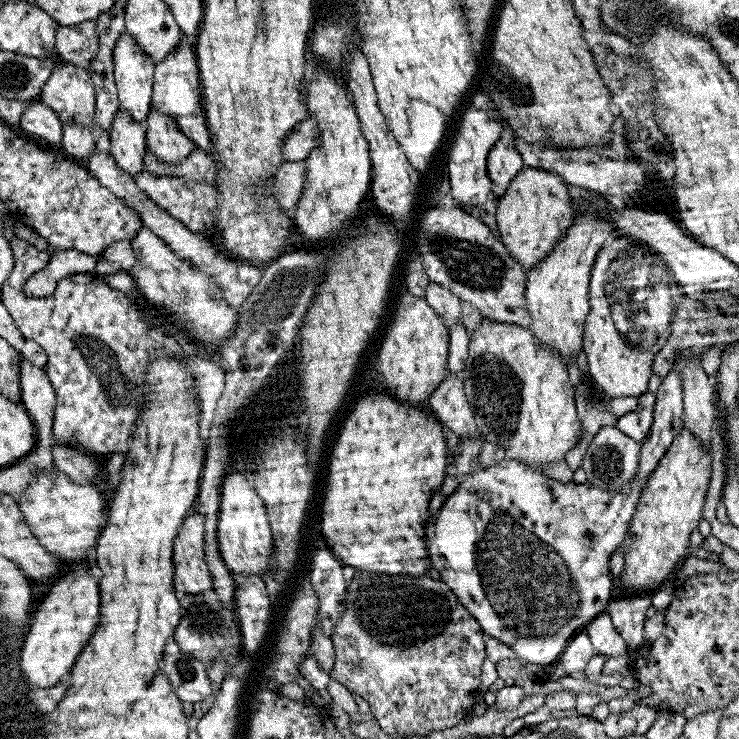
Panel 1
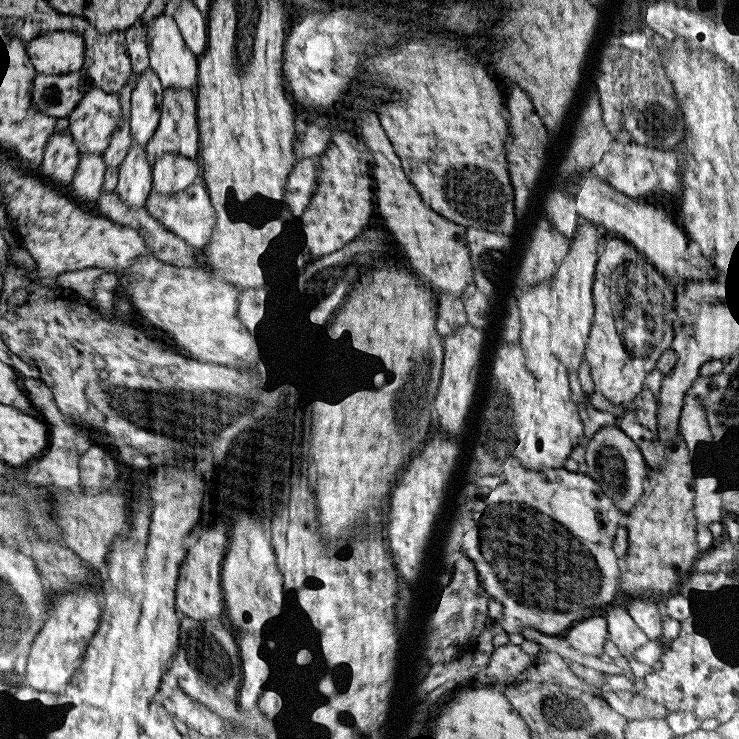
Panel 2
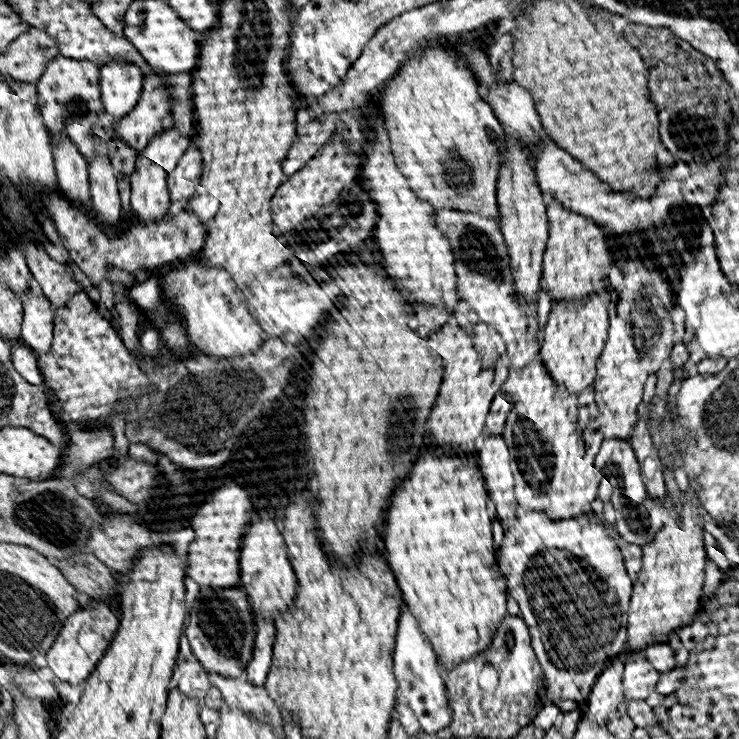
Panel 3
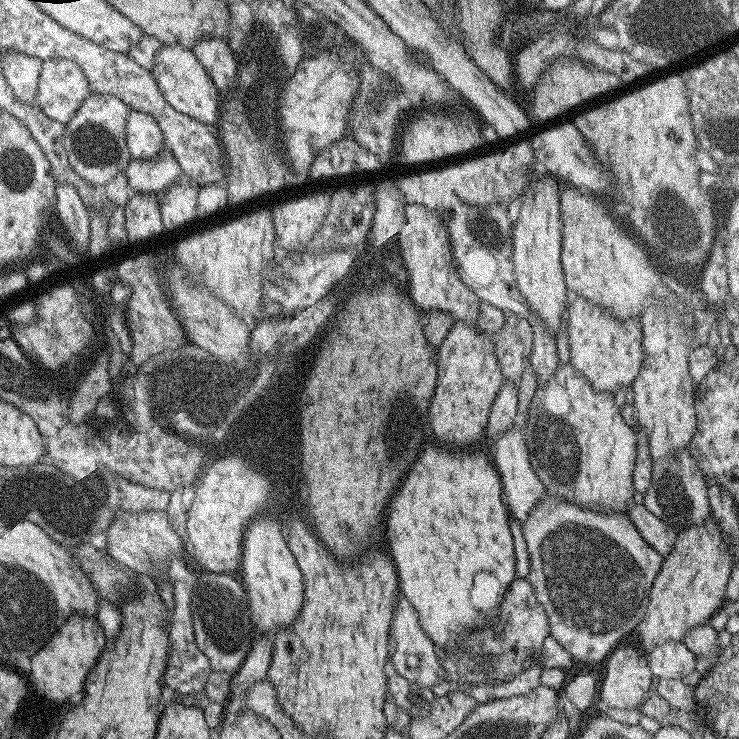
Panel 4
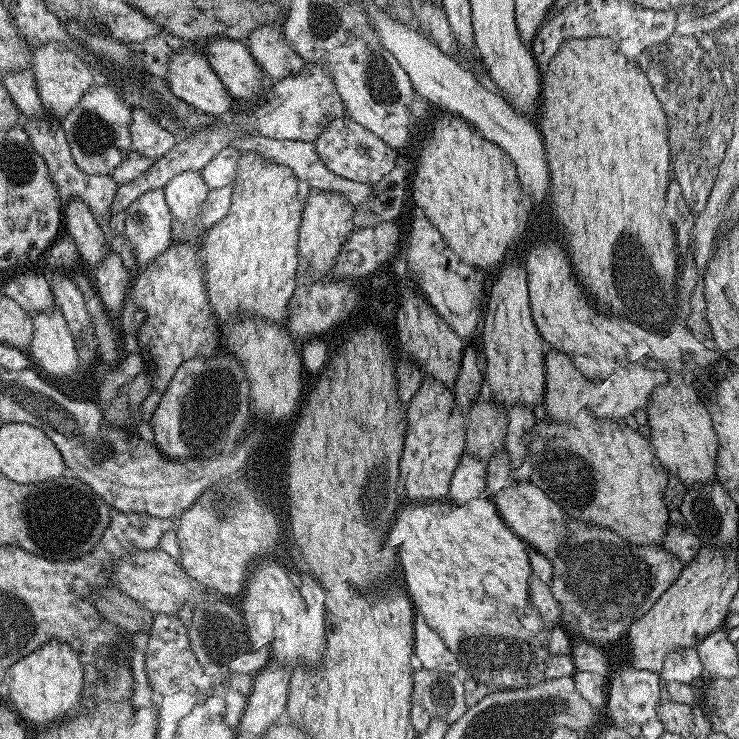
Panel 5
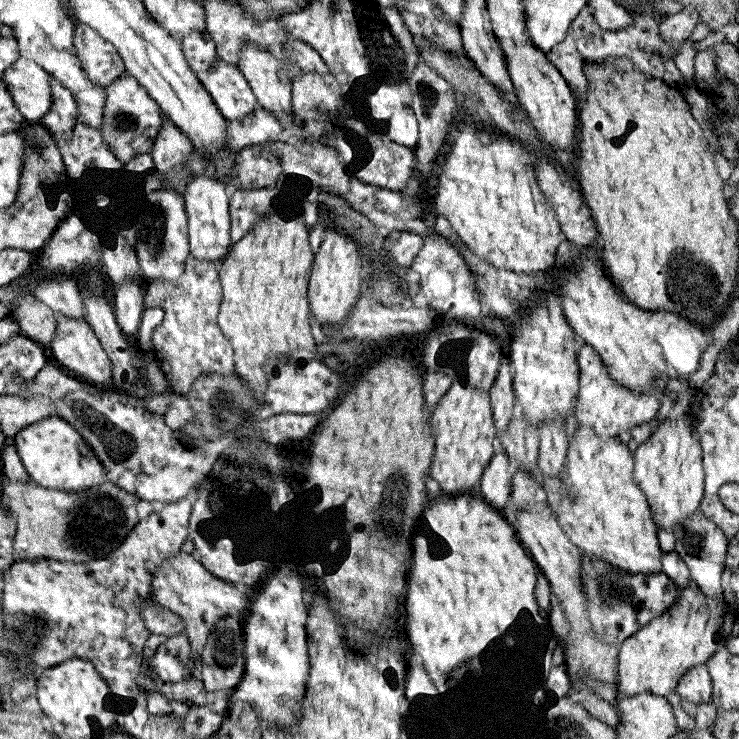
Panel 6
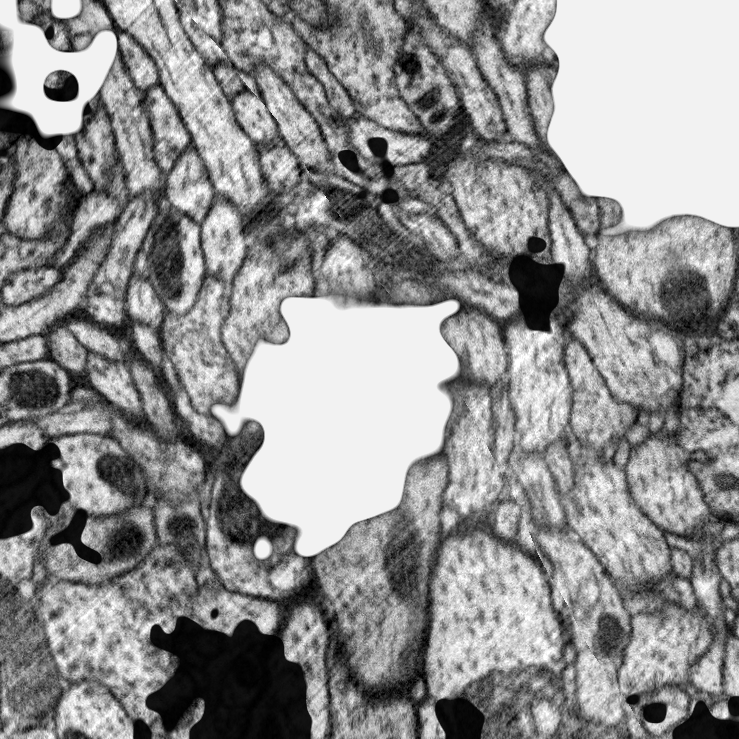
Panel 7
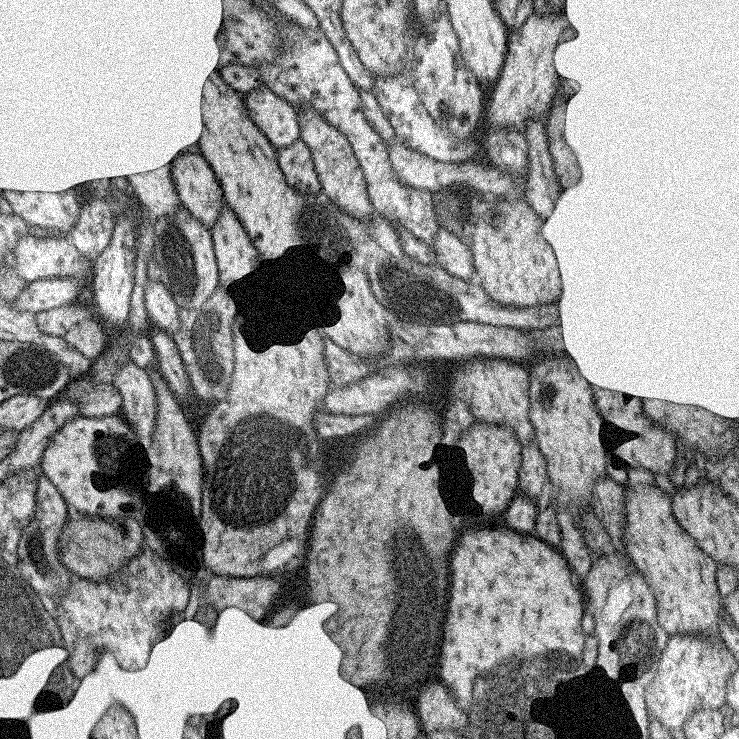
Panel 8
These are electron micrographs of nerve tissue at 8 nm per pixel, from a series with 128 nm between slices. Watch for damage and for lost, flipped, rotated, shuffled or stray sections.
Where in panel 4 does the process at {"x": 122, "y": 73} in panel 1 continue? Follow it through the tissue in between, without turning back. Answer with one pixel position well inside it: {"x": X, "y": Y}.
{"x": 145, "y": 138}

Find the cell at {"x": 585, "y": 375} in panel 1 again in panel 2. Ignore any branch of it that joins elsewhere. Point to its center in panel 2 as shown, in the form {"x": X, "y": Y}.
{"x": 593, "y": 419}

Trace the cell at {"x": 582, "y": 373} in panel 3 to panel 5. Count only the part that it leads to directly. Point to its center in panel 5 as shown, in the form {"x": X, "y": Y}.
{"x": 610, "y": 391}

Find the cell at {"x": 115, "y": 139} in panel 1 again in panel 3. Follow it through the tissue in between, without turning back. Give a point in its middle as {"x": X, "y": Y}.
{"x": 150, "y": 197}

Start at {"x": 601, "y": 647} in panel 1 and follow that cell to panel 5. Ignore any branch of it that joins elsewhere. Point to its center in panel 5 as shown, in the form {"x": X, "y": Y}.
{"x": 680, "y": 666}

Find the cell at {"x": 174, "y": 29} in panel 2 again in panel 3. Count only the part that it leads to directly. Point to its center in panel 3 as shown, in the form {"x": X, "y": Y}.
{"x": 169, "y": 44}

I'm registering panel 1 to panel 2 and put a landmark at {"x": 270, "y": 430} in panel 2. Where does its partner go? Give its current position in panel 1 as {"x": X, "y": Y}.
{"x": 263, "y": 413}

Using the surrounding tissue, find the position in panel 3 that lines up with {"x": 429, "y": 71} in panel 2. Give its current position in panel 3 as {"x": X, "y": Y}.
{"x": 405, "y": 33}

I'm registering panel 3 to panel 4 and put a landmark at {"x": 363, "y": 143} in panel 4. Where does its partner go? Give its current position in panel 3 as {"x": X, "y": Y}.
{"x": 362, "y": 107}

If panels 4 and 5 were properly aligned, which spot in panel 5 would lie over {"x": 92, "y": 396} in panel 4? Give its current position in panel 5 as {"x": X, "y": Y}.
{"x": 100, "y": 413}

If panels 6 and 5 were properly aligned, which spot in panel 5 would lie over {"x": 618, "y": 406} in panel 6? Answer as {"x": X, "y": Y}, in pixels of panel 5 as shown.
{"x": 628, "y": 404}

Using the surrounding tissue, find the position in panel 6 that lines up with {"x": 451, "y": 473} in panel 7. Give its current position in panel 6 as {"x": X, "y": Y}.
{"x": 441, "y": 461}

